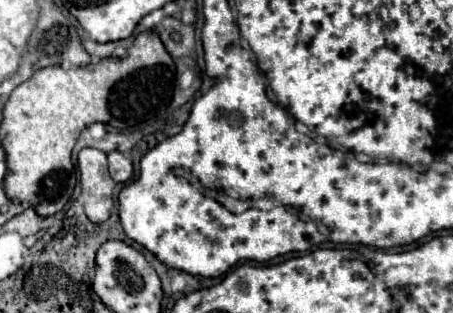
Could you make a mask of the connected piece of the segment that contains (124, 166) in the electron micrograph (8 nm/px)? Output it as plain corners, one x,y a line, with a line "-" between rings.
112,151
108,153
108,167
110,167
110,175
116,183
124,183
132,177
134,173
134,167
132,167
132,161
130,157
126,157
124,153
120,151

